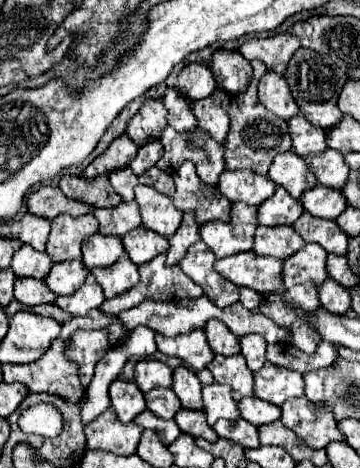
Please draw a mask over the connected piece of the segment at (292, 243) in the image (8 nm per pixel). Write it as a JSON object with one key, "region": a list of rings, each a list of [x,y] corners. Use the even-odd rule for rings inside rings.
{"region":[[[257,227],[253,251],[263,257],[285,259],[299,251],[305,241],[293,231],[293,227]]]}

